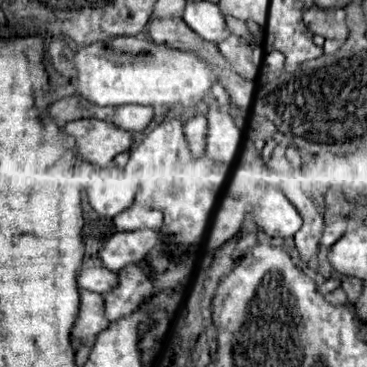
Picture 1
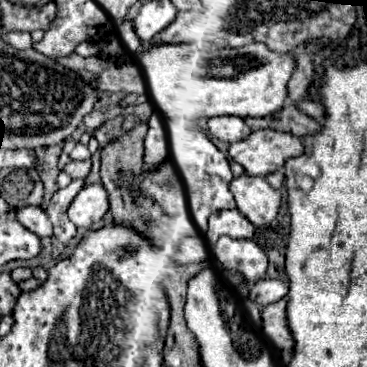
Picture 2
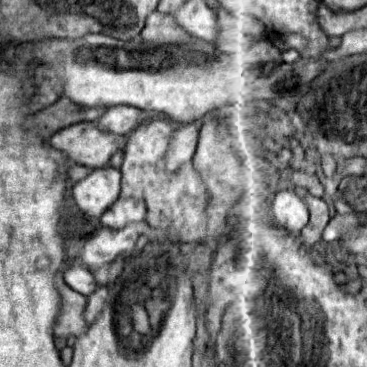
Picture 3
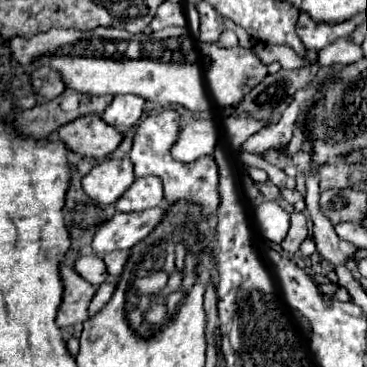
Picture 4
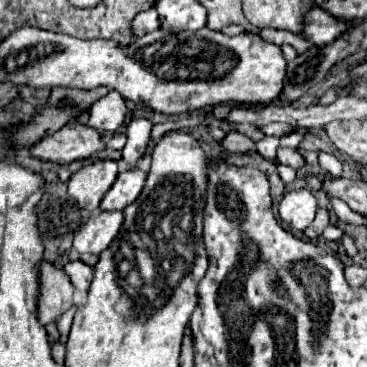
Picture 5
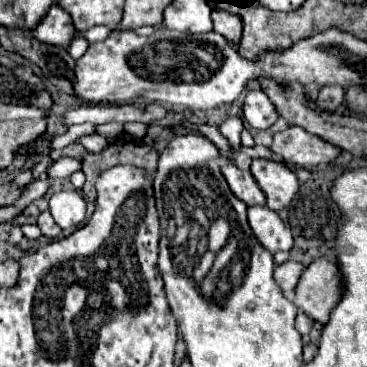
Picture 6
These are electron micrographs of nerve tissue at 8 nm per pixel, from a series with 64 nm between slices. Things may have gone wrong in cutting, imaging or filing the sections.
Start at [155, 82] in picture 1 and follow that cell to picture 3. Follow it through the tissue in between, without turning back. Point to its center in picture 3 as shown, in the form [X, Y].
[186, 79]

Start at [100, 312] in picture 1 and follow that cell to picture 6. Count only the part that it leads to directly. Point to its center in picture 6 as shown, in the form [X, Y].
[317, 290]

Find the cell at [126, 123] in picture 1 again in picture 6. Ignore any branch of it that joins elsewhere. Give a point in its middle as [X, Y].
[259, 112]

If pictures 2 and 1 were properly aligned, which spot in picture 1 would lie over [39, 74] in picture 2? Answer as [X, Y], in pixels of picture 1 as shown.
[317, 81]

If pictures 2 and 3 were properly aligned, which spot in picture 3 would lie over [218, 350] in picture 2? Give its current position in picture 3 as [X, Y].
[165, 359]

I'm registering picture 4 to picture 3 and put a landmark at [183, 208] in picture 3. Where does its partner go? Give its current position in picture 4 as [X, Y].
[202, 195]

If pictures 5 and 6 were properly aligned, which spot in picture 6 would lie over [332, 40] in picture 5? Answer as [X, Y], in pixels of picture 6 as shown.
[34, 40]

